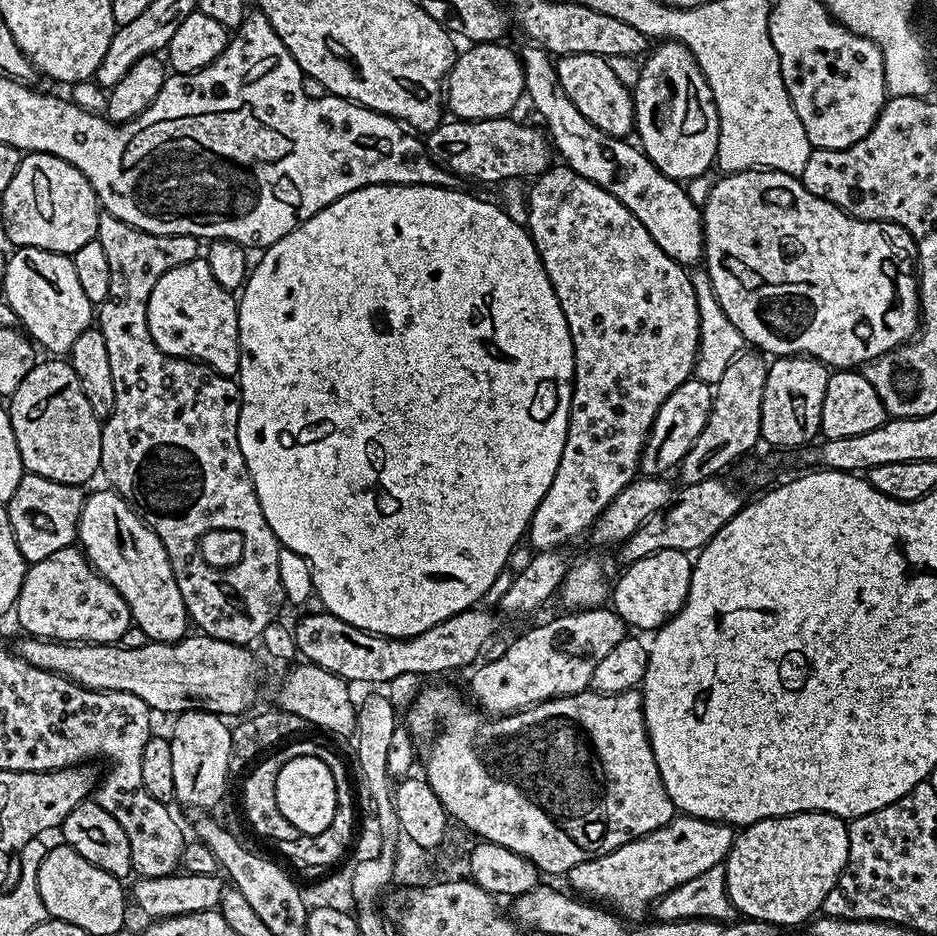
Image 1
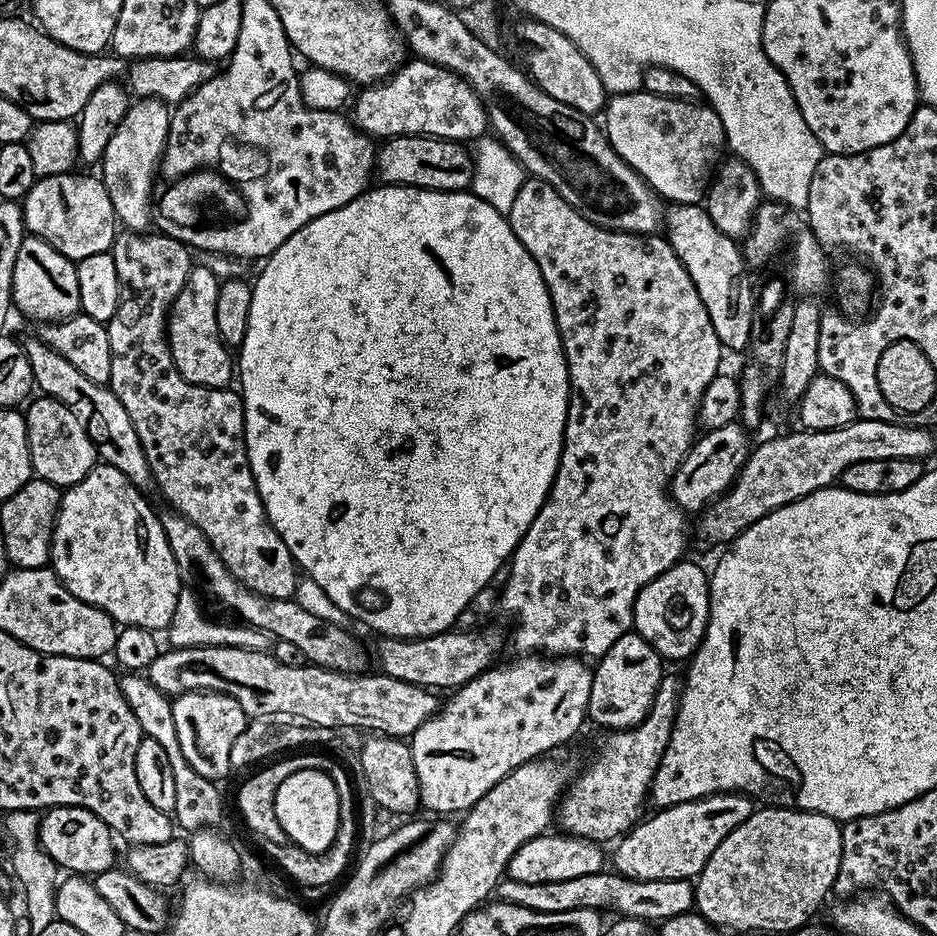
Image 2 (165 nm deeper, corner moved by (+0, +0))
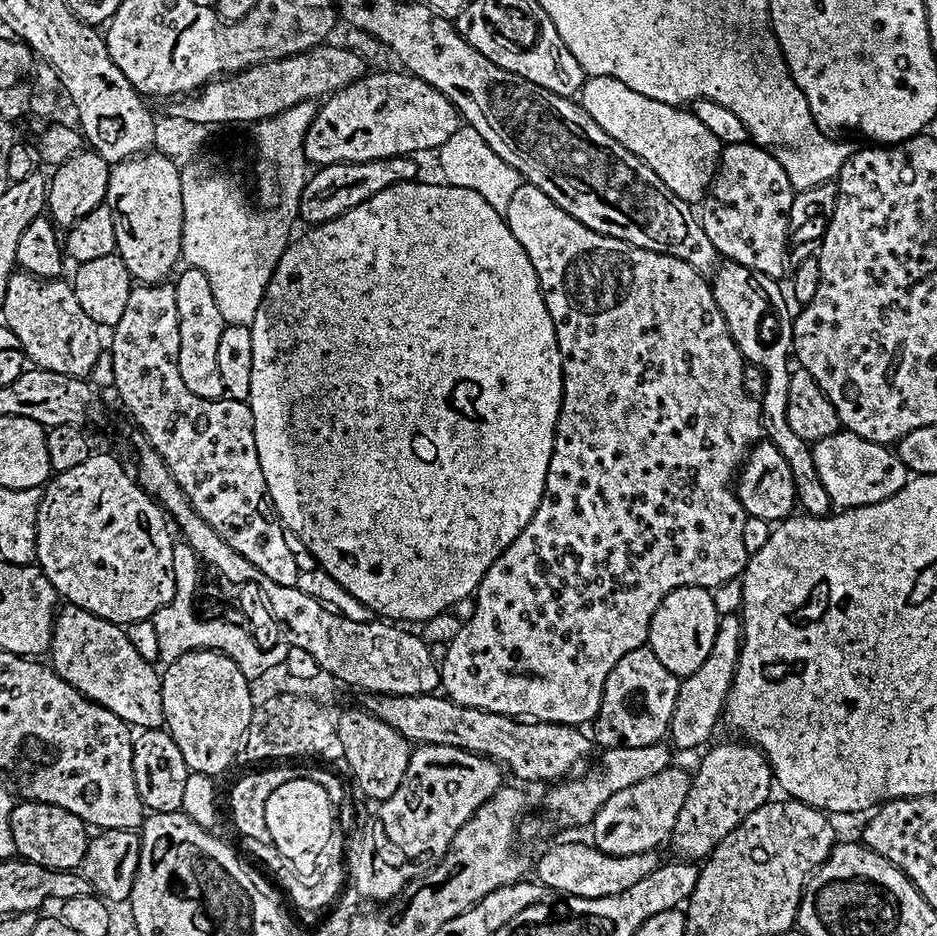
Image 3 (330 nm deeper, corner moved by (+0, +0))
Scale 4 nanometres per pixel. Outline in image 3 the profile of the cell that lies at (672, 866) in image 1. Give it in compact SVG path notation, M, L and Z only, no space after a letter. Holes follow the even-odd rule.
M747 742L739 743L713 743L703 753L704 761L696 776L694 772L691 777L688 793L682 802L682 810L678 810L670 837L670 845L680 855L677 857L681 861L700 862L711 856L726 834L733 832L751 812L758 810L758 806L767 804L773 795L774 777L768 759L759 748Z

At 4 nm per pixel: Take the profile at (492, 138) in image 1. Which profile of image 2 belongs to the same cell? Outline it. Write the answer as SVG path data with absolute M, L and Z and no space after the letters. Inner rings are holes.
M390 136L379 145L374 172L384 184L462 192L471 185L475 170L473 153L464 148L459 140L439 140L437 136Z

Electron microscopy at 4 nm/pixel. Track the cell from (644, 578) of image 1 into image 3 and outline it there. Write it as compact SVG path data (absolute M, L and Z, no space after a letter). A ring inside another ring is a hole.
M676 588L654 610L654 618L650 622L647 647L676 677L683 678L694 674L702 662L706 662L706 654L714 646L716 627L720 621L716 604L712 601L713 593L706 588Z

